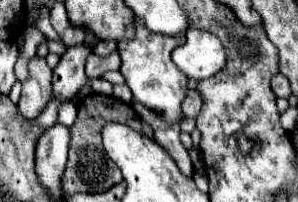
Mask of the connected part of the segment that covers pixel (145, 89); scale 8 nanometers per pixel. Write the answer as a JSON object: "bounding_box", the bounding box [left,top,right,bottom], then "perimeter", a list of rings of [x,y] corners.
{"bounding_box":[118,22,188,122],"perimeter":[[[138,22],[136,38],[130,42],[118,44],[118,54],[122,58],[120,72],[124,74],[126,84],[130,86],[134,98],[138,102],[142,102],[146,108],[162,112],[168,122],[180,122],[182,120],[180,106],[182,106],[182,100],[188,92],[186,74],[182,74],[170,58],[172,50],[176,46],[180,46],[182,42],[184,42],[184,34],[176,34],[176,36],[154,34],[152,30],[146,30],[146,26],[142,26],[142,22]]]}

